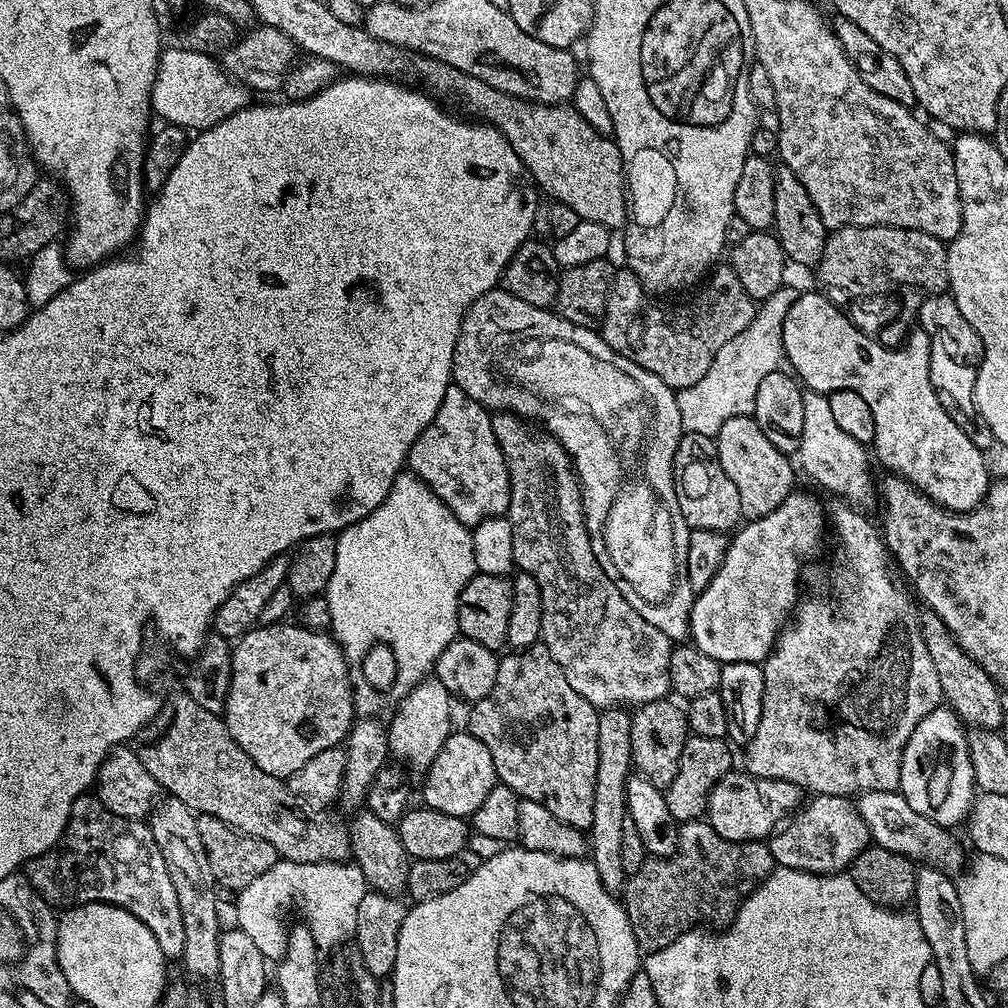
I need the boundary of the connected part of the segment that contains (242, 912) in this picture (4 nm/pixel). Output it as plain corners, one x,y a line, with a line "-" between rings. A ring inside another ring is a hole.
280,858
270,871
254,878
250,885
239,889
236,900
236,926
248,934
258,947
264,958
270,962
283,960
288,948
288,928
284,926
282,914
288,904
288,900
300,898
304,912
304,924
308,928
315,944
319,949
334,950
346,944
354,935
357,926
358,905
362,902
368,891
365,876
361,868
354,862
332,861
330,863
296,863

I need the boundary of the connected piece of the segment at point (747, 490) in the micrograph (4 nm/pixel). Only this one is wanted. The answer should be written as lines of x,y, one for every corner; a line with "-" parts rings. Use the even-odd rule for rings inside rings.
735,416
726,418
722,422
722,430
714,437
718,450
718,462
722,470
726,470
726,478
734,482
738,489
740,514
745,521
757,520
770,510
782,506
785,498
794,491
792,484
796,476
792,473
792,464
789,457
766,434
762,434
762,426
758,426
755,418
750,416

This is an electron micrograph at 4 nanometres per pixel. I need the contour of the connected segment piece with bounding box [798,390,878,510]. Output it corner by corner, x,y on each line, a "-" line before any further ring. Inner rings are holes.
819,390
805,391
802,406
802,438
798,453
805,474
821,484
826,491
833,492
841,501
868,510
872,500
874,504
878,496
877,481
872,481
872,472
868,469
868,456
870,460
869,449
854,442
854,438
850,438
850,434
846,434
838,426
834,413
830,410
827,395

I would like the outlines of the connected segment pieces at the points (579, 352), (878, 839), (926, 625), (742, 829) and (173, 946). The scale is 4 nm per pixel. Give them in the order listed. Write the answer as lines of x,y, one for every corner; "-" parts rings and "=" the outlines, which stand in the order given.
497,286
491,292
482,294
471,306
464,311
464,321
458,334
458,342
454,346
454,358
452,359
452,383
474,402
478,402
482,407
491,410
493,413
510,412
514,416
523,418
525,421
533,422
537,420
539,427
553,436
562,447
568,452
572,459
572,467
576,470
576,478
580,482
580,497
582,498
582,510
584,511
584,525
590,538
590,546
594,550
594,558
598,558
598,566
606,570
606,578
622,590
622,598
650,622
650,626
658,626
662,634
666,634
673,642
684,642
689,639
688,619
694,593
688,581
688,571
686,570
686,554
690,546
690,529
688,523
682,518
682,510
678,506
676,497
678,485
675,476
672,475
672,463
674,454
680,445
680,438
684,435
682,426
682,414
678,414
678,402
676,392
658,374
630,362
621,352
615,352
600,335
599,331
592,328
583,328
566,318
562,318
555,311
530,306
530,302
522,302
522,298
514,298
514,294
504,291
503,287
=
874,790
859,793
858,807
875,847
894,850
894,854
902,854
913,862
940,868
949,874
959,873
965,867
964,852
960,849
959,842
952,837
953,833
941,824
930,822
930,818
918,814
918,810
911,808
910,802
906,802
899,791
=
927,610
919,613
920,629
922,638
926,642
926,650
930,654
930,662
934,662
934,671
938,674
938,682
942,682
942,697
946,701
947,707
951,708
965,725
971,726
976,730
996,730
1000,723
1006,718
1004,712
1004,700
1002,689
986,670
980,667
980,663
946,630
942,618
938,614
=
733,770
727,772
710,790
706,822
730,842
764,842
801,807
800,796
802,790
794,782
758,778
743,770
=
85,794
76,799
66,822
62,838
50,850
26,865
26,875
30,886
48,904
60,910
76,907
78,904
113,904
128,910
158,938
162,954
166,958
183,957
186,950
186,934
182,931
182,910
178,910
178,894
174,894
174,882
170,882
170,870
166,870
166,858
154,842
151,827
144,820
122,818
96,799
95,795

